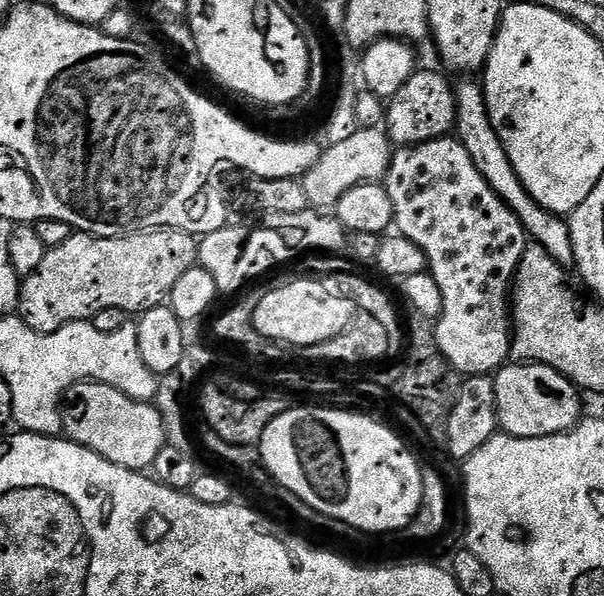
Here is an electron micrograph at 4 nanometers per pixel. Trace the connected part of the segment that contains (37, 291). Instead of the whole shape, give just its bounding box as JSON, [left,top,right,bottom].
[19,230,198,334]

